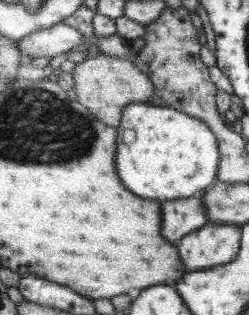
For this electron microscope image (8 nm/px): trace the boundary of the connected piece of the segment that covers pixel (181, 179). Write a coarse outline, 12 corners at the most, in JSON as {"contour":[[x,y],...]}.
{"contour":[[126,105],[118,177],[130,193],[185,200],[217,179],[209,126]]}

